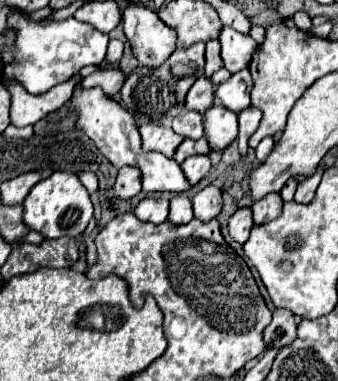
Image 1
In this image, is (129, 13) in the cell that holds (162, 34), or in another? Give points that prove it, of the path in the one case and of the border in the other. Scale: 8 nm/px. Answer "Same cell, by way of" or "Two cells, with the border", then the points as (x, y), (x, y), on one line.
Same cell, by way of (161, 35), (139, 13)

